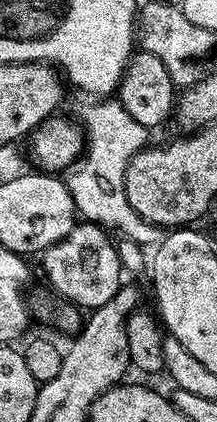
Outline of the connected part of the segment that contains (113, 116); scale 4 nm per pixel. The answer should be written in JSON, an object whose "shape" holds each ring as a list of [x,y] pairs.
{"shape":[[[99,100],[87,114],[85,121],[85,149],[65,171],[65,181],[73,196],[73,204],[80,219],[97,226],[117,230],[126,241],[138,242],[147,248],[158,243],[160,227],[133,212],[129,196],[125,196],[125,172],[129,160],[138,150],[148,145],[149,127],[133,120],[118,100]]]}

